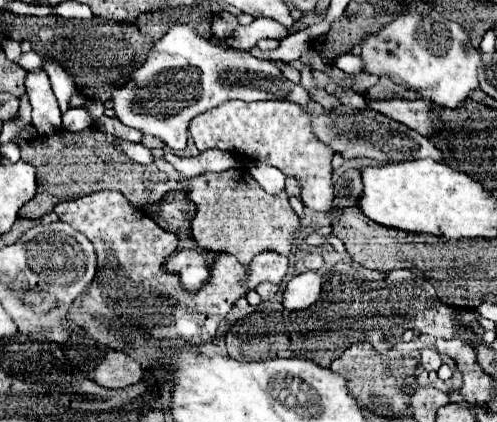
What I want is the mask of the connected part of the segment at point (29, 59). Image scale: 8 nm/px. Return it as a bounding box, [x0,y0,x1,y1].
[17,51,43,71]

